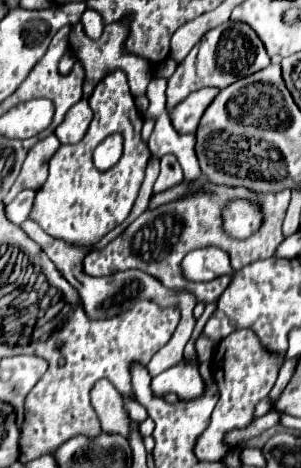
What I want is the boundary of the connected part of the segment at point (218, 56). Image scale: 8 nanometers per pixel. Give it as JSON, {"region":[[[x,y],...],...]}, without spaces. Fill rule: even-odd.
{"region":[[[221,23],[219,27],[205,33],[205,37],[191,49],[191,53],[179,63],[177,71],[167,81],[167,109],[175,109],[189,93],[203,89],[203,87],[219,87],[225,89],[227,85],[239,81],[241,77],[253,75],[259,69],[269,65],[269,55],[255,35],[255,31],[245,23]]]}

